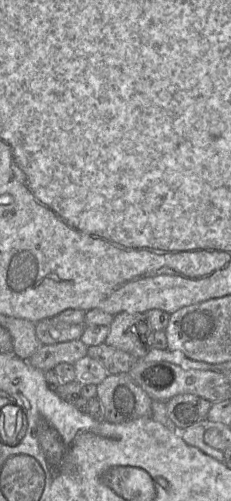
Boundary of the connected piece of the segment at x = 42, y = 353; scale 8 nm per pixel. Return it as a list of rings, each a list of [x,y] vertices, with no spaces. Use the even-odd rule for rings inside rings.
[[[76,339],[51,345],[40,345],[27,362],[45,372],[53,369],[59,363],[76,363],[87,355],[88,346],[82,340]]]

